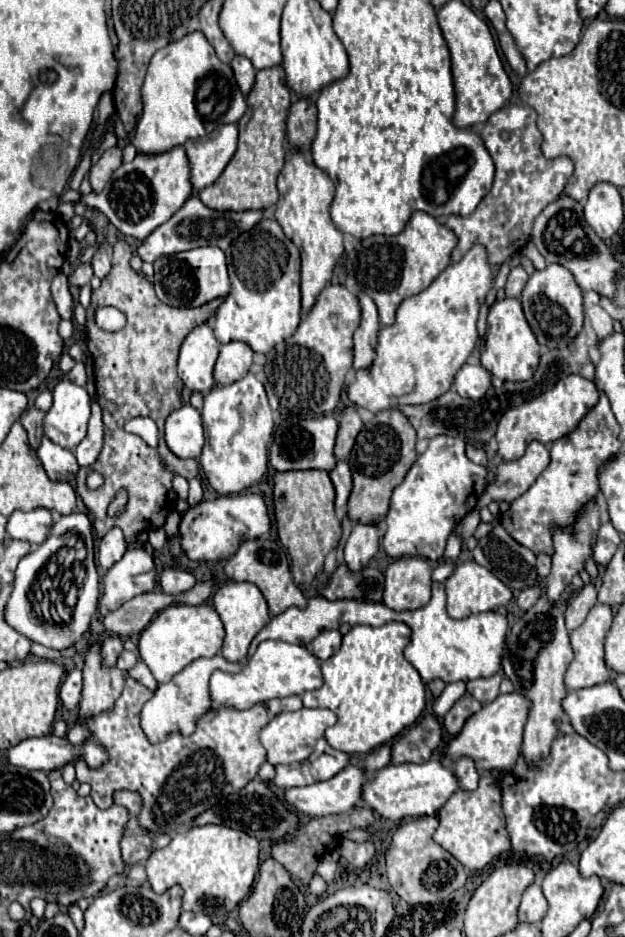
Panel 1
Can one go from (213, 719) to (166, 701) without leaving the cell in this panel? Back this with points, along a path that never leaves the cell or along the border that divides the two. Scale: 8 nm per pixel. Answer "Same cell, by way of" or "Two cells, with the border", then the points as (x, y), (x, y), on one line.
Two cells, with the border (161, 742), (167, 738), (168, 734), (175, 731), (180, 731), (184, 736), (193, 734), (198, 718), (206, 714), (212, 706)

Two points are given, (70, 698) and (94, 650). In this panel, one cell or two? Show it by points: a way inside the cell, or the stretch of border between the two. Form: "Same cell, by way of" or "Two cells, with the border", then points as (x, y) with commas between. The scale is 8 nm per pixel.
Two cells, with the border (77, 711), (79, 709), (79, 705), (81, 702), (83, 690), (83, 672), (81, 667)

